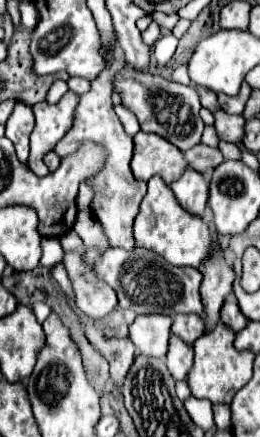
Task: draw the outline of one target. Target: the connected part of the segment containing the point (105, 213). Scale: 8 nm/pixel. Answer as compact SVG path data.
M117 51L117 57L110 67L106 67L101 74L91 82L91 90L85 92L81 96L81 102L77 106L75 112L75 122L73 128L65 134L65 138L61 138L61 142L55 146L55 152L65 158L67 154L75 152L77 146L81 144L81 140L95 140L99 144L103 144L109 152L107 162L103 166L103 170L95 176L91 176L91 184L95 186L95 198L91 202L91 210L95 214L95 218L103 224L103 230L111 242L113 248L123 248L123 250L133 250L135 248L135 238L133 238L133 220L137 216L141 198L147 192L147 184L139 182L133 178L129 162L131 162L131 154L133 154L133 138L123 130L115 110L113 110L113 102L111 102L111 94L113 94L113 74L119 74L125 65L125 59L122 51Z

